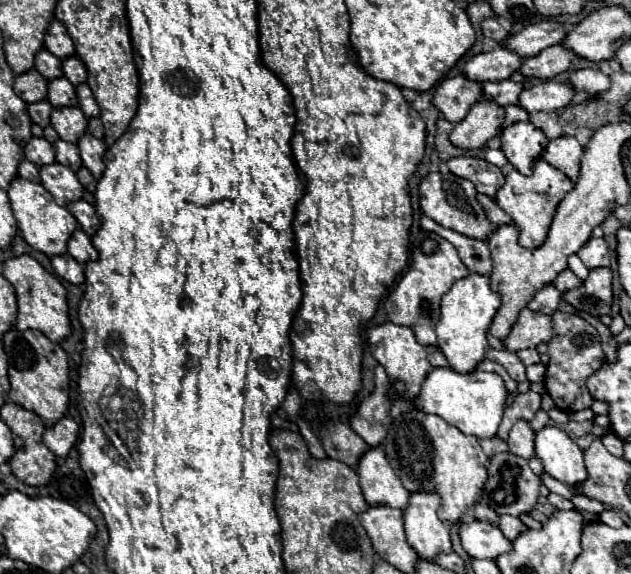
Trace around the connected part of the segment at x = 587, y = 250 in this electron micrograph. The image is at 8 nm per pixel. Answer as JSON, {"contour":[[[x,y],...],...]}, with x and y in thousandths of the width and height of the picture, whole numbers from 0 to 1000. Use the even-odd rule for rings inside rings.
{"contour":[[[935,415],[916,439],[919,453],[926,456],[929,467],[964,467],[967,463],[967,436],[957,415]]]}

